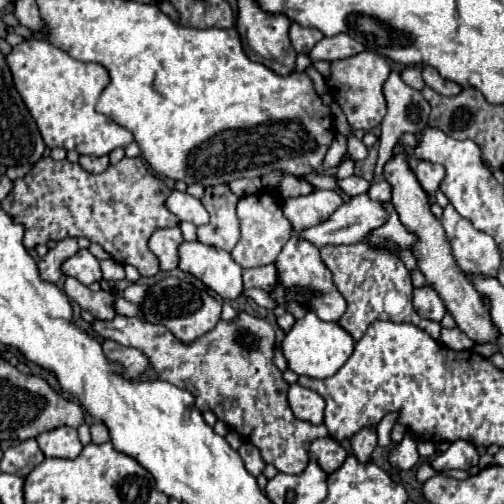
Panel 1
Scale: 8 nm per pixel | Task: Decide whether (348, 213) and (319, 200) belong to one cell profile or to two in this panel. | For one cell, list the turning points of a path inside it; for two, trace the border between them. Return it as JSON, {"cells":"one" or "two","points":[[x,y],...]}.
{"cells":"two","points":[[298,234],[301,233],[301,230],[309,229],[319,225],[321,222],[327,221],[334,214],[334,211],[343,205],[343,202]]}

